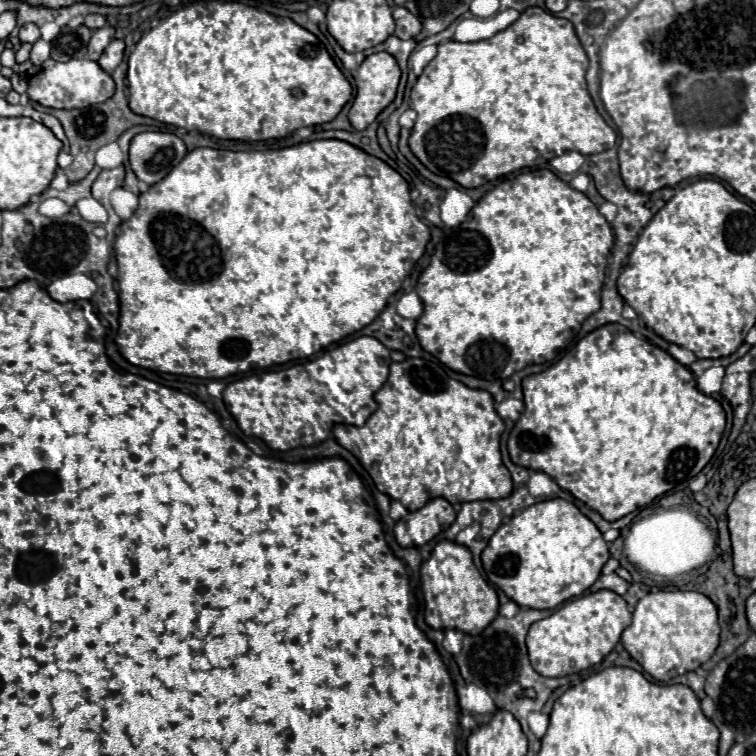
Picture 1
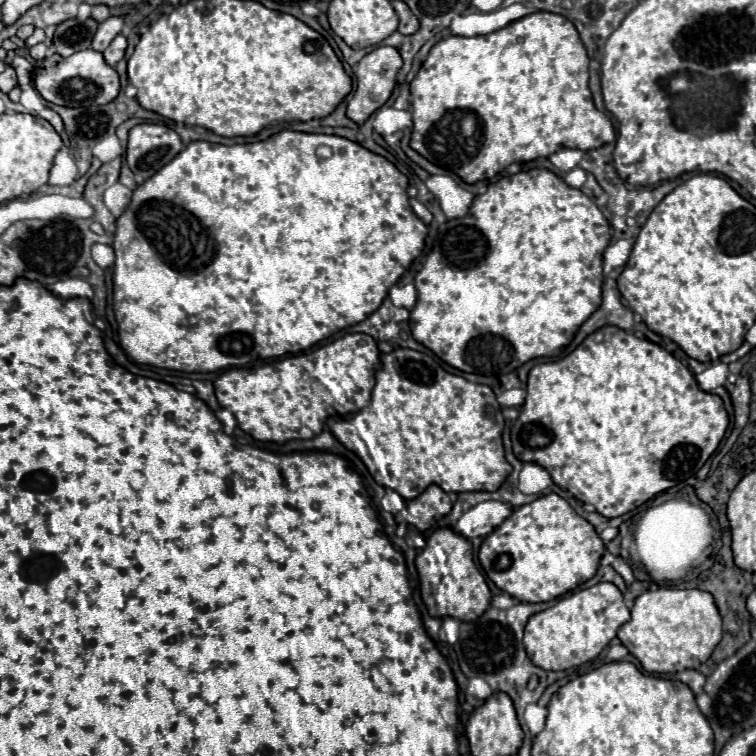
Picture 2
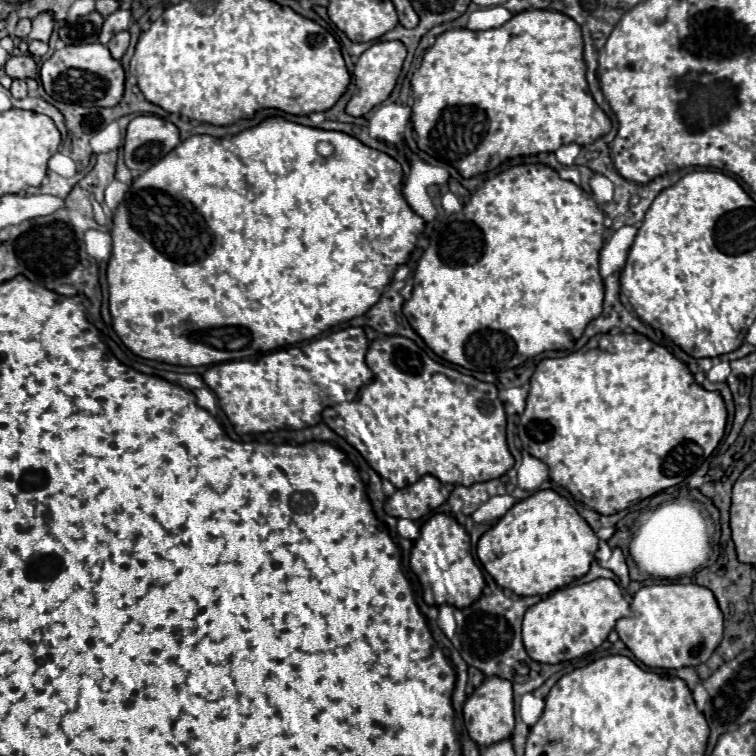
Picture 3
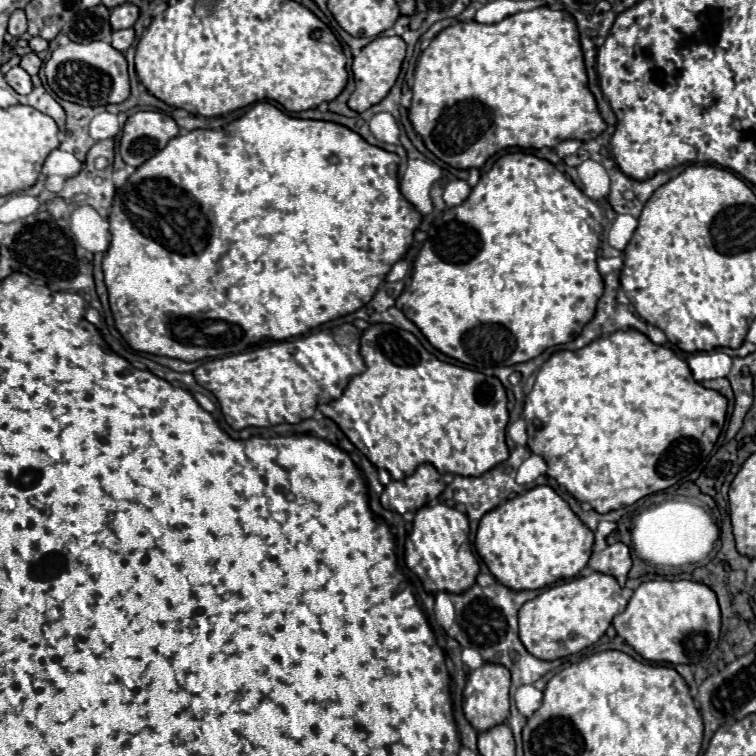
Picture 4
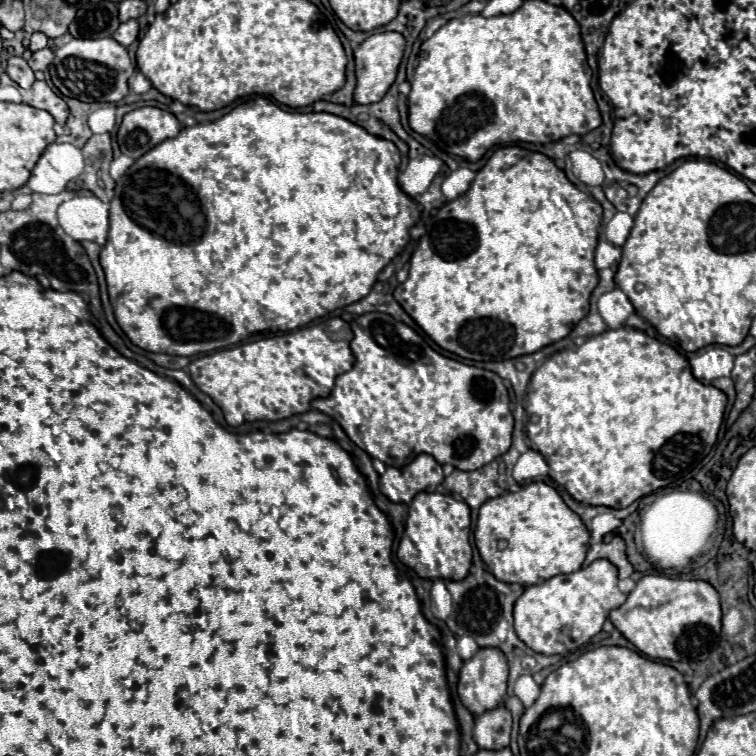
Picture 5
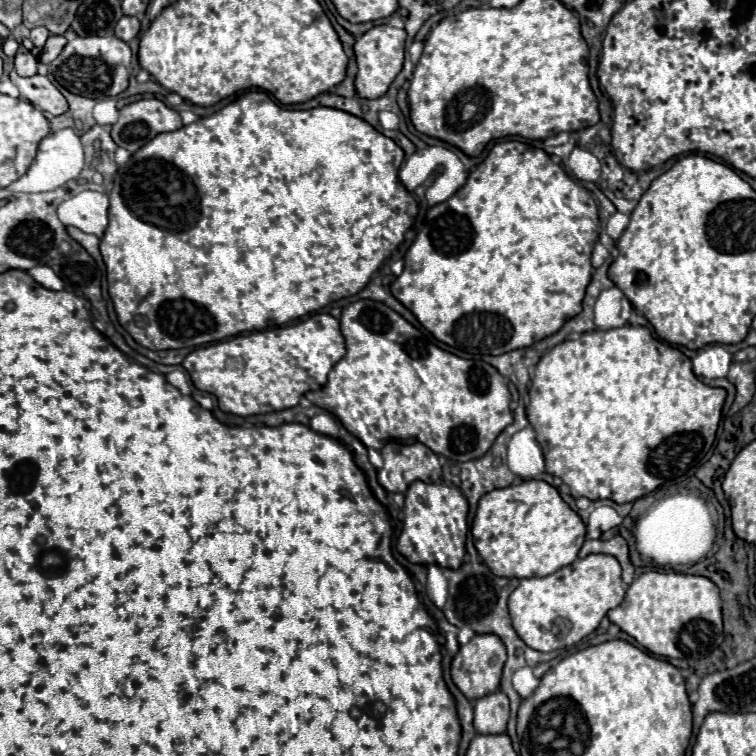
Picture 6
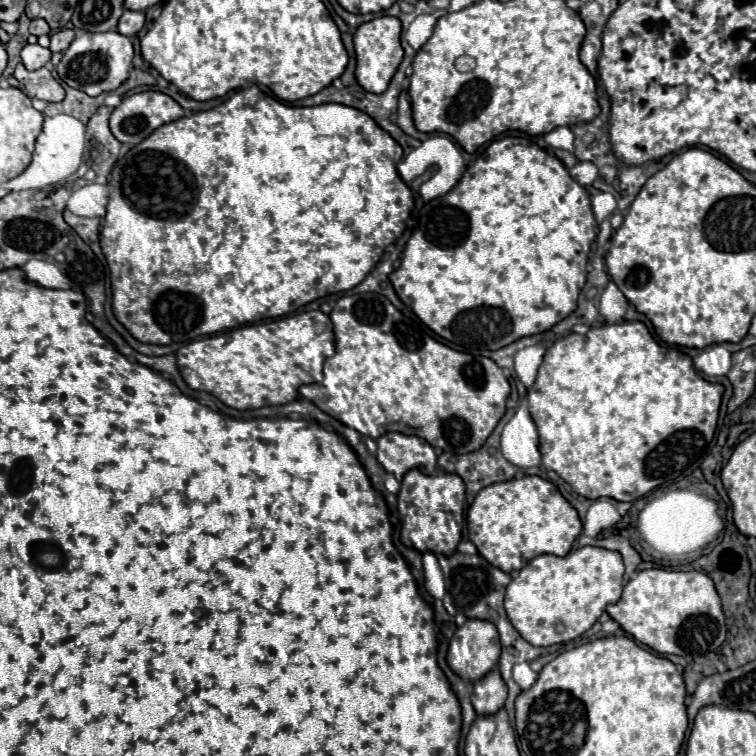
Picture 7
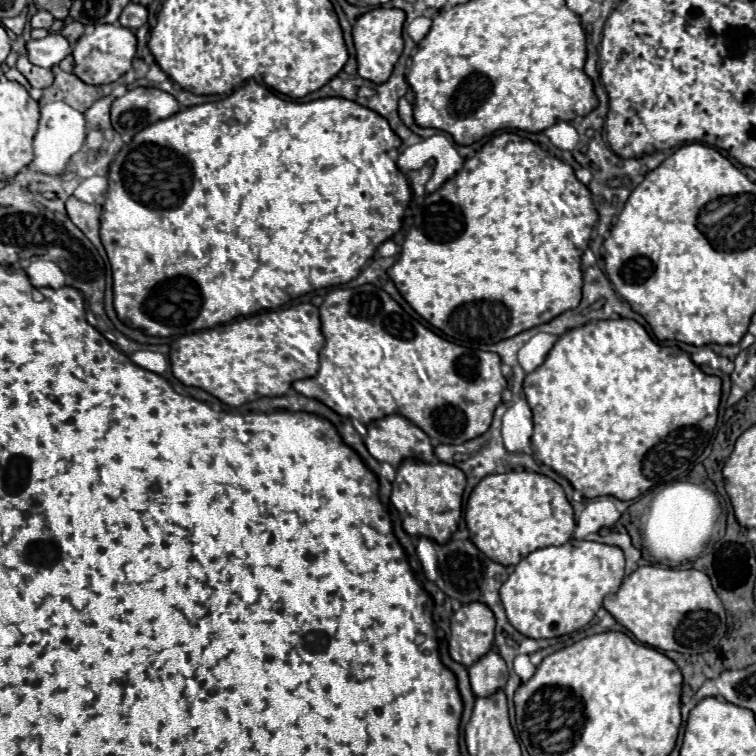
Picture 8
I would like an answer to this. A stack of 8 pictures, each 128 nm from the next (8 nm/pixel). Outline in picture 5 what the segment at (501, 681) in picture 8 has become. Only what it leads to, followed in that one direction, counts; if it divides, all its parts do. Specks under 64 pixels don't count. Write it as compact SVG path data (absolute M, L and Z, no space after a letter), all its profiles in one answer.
M504 704L474 718L474 740L480 748L504 748L510 744L512 716Z

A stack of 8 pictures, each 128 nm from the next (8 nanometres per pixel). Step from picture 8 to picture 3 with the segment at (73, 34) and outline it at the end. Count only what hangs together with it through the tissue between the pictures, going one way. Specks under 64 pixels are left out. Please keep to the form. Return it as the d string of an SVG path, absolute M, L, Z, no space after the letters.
M30 54L10 56L10 60L6 62L4 68L6 68L6 74L10 78L32 78L38 72L38 66Z

